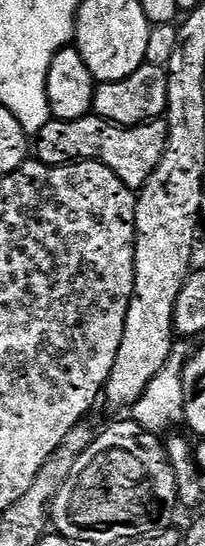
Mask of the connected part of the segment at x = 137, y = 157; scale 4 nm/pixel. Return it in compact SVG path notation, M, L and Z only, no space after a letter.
M90 113L83 119L63 121L50 118L47 125L35 137L35 155L48 167L63 167L66 163L92 161L110 167L131 189L144 187L155 173L165 152L169 125L164 118L140 123L137 127L120 127L106 119L98 119Z

